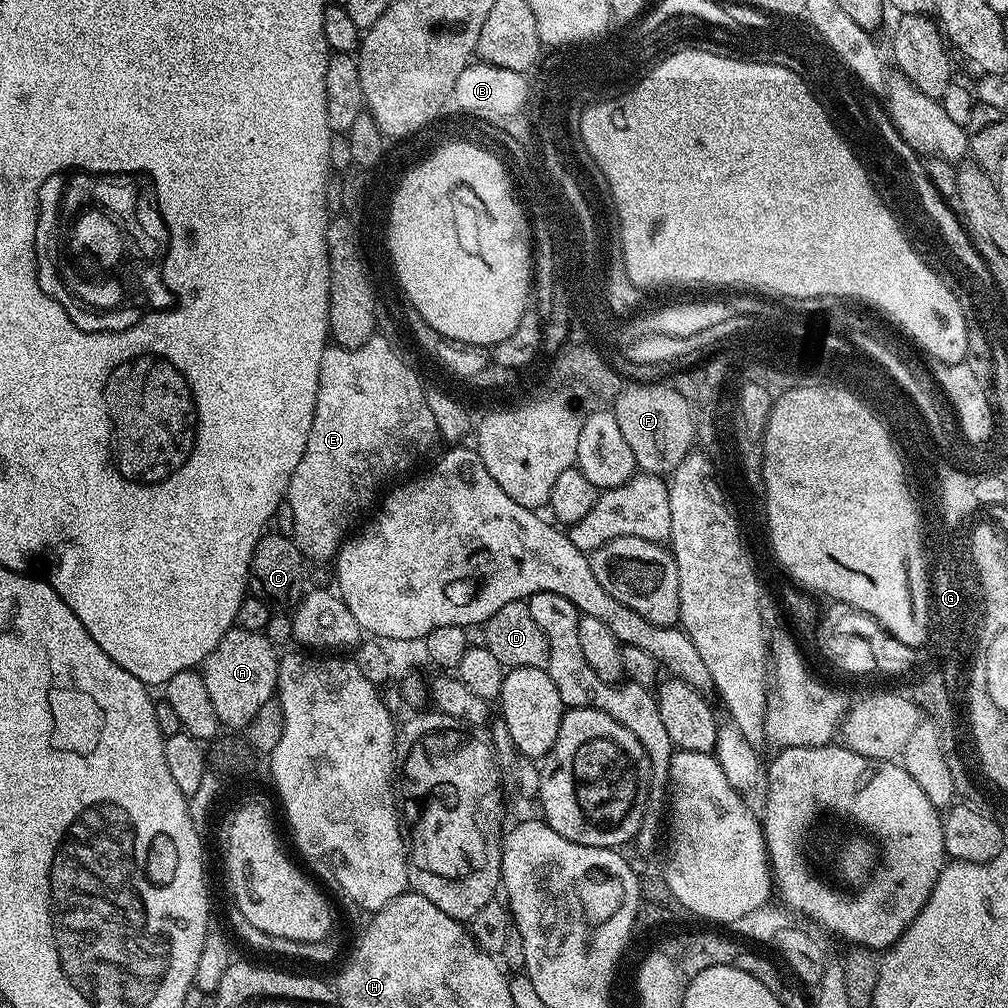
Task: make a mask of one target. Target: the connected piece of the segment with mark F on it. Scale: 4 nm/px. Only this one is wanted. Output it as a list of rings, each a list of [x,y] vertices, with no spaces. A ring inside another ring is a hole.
[[[662,388],[632,389],[621,397],[616,417],[641,473],[664,478],[680,465],[691,440],[691,424],[684,401],[676,393]]]

